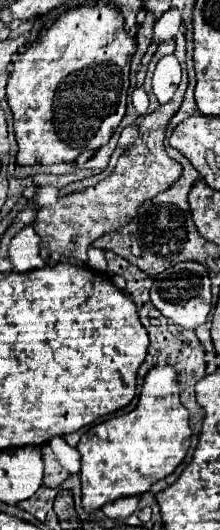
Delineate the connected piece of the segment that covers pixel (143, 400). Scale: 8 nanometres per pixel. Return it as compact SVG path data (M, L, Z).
M154 366L146 374L138 406L130 414L110 418L82 434L76 446L82 456L82 508L94 512L112 500L144 494L154 482L170 476L182 464L190 448L190 436L188 410L180 402L176 370L172 366Z

